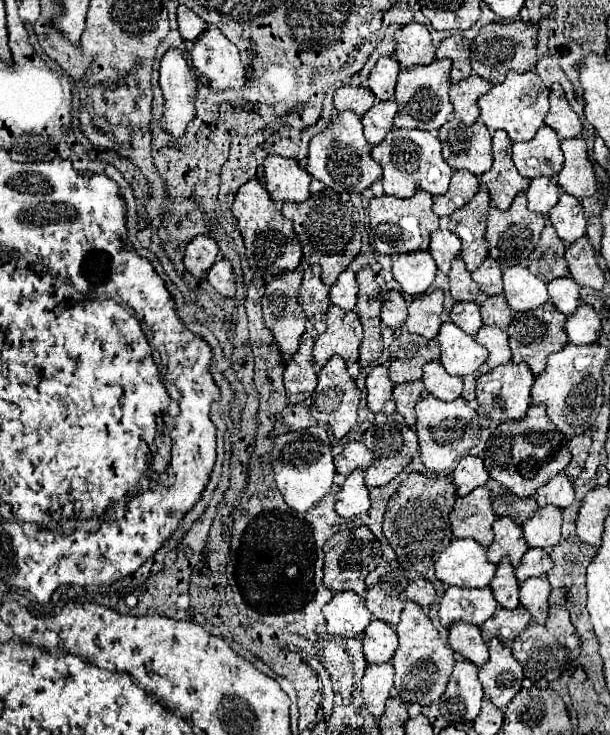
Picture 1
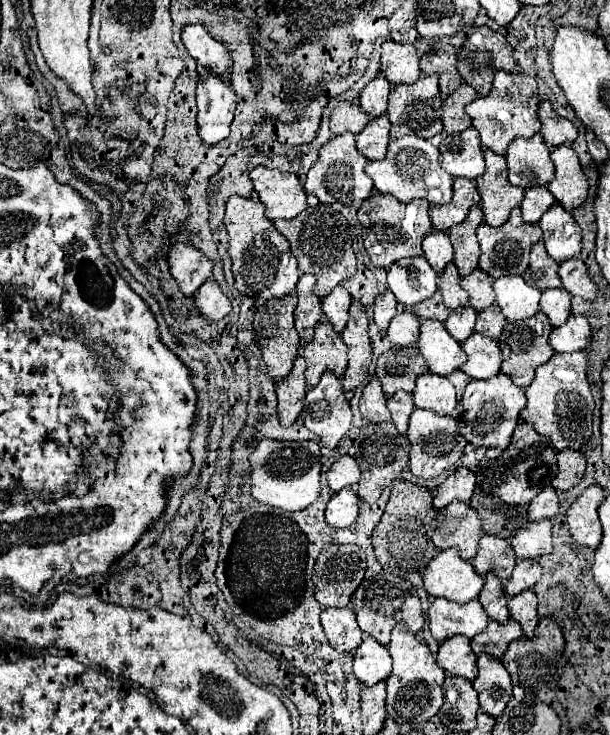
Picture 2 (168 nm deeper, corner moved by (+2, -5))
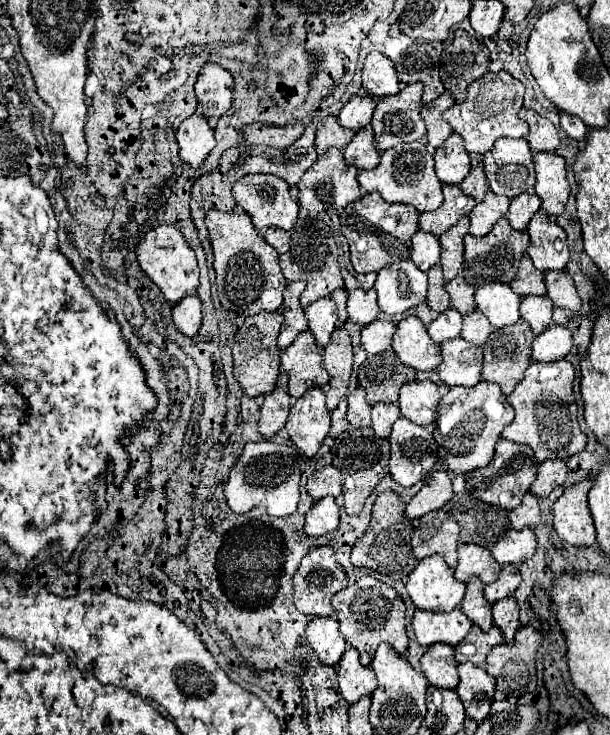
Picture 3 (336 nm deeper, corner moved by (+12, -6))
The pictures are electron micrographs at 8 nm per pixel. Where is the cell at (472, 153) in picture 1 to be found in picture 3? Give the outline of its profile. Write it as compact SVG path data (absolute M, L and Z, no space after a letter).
M452 134L434 154L436 174L442 184L460 184L470 172L470 154L464 148L460 134Z

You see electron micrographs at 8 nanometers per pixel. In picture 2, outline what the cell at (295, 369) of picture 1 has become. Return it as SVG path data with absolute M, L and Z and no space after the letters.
M296 357L290 375L286 379L282 379L282 383L276 383L278 419L280 419L282 427L292 425L302 413L302 405L304 405L304 397L306 397L304 371L306 371L306 361L302 357Z

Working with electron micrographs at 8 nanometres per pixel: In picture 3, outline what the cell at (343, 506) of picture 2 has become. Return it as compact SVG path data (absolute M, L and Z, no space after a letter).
M320 498L320 502L314 502L314 506L306 512L306 524L304 530L308 536L324 536L328 532L334 532L340 524L340 508L336 506L336 498Z

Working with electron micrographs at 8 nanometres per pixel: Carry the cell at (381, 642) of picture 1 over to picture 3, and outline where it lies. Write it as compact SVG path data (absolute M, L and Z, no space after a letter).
M346 648L342 660L336 666L340 694L352 704L358 702L360 696L370 696L376 688L376 676L370 666L360 664L360 654L356 648Z

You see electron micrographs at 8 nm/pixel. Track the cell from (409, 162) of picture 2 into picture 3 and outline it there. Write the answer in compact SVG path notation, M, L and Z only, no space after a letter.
M424 142L396 144L380 152L378 168L360 170L358 182L366 192L380 192L386 202L412 204L418 212L432 212L442 204L442 182L434 172L434 156L426 150Z

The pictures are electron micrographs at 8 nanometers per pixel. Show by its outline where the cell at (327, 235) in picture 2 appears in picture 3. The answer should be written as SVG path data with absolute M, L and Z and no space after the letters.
M266 228L264 238L280 254L280 268L284 272L284 278L288 282L306 280L306 290L300 296L300 302L304 306L316 302L318 298L328 296L330 292L334 292L342 286L342 274L340 274L340 266L338 266L340 248L330 246L330 244L326 246L324 236L290 236L290 230L284 232L282 228Z

